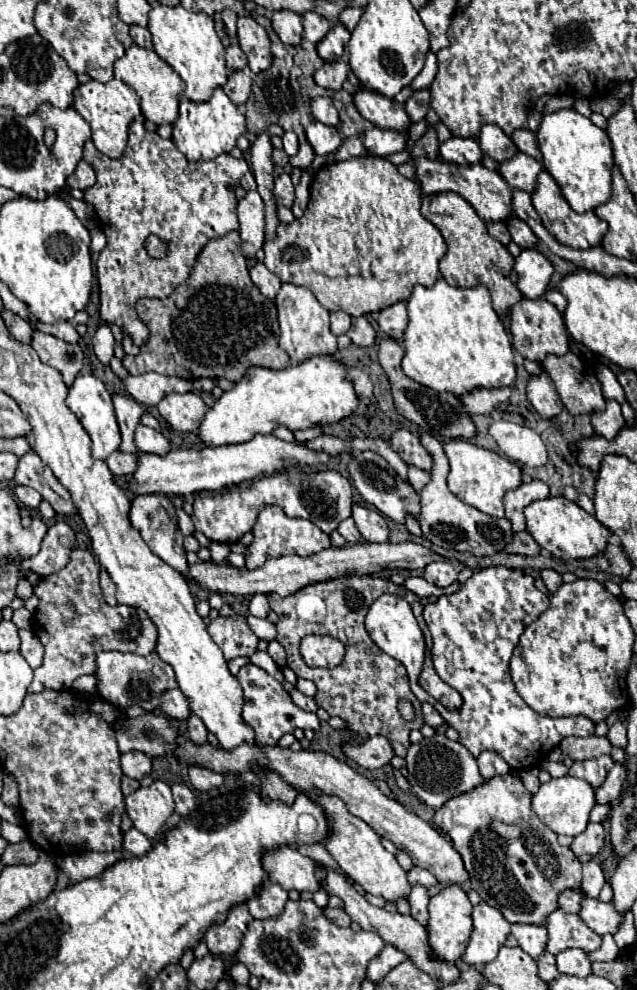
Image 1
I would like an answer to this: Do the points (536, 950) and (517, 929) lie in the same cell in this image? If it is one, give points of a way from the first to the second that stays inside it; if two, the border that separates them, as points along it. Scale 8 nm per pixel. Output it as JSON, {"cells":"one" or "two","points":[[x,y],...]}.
{"cells":"one","points":[[531,947]]}

